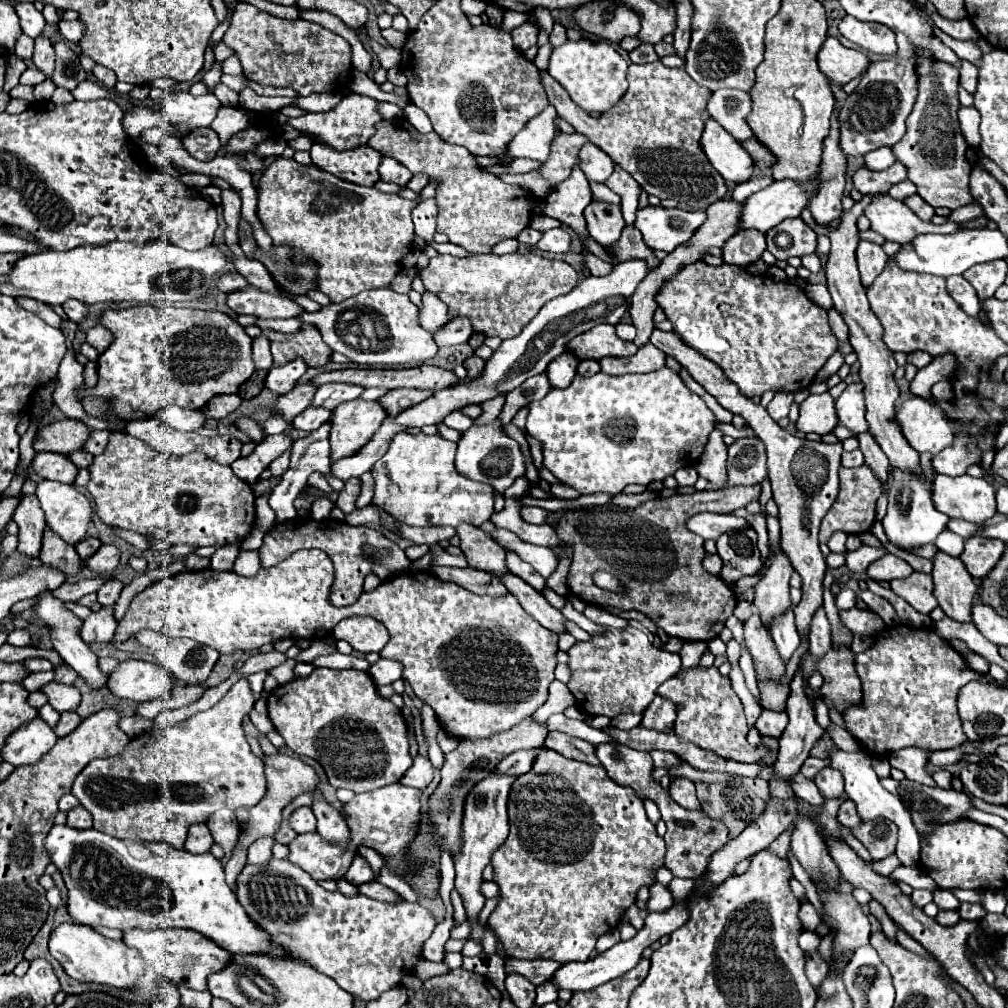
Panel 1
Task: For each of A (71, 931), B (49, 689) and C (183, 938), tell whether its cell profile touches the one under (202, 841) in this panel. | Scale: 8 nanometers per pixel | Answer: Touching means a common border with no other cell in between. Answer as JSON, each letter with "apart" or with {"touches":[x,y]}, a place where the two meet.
{"A":"apart","B":"apart","C":"apart"}

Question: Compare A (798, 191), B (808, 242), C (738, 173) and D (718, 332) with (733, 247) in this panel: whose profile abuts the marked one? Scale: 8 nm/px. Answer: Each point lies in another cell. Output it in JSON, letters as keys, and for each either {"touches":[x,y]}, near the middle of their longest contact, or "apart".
{"A":{"touches":[753,229]},"B":{"touches":[765,241]},"C":"apart","D":{"touches":[735,264]}}

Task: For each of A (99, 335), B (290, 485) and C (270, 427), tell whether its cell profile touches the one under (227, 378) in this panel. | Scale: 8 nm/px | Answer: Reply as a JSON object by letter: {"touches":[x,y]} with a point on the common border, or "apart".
{"A":{"touches":[111,336]},"B":"apart","C":"apart"}

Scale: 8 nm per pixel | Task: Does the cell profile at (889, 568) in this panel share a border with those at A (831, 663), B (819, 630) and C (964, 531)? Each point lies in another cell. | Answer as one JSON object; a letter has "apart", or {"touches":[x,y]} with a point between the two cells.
{"A":"apart","B":"apart","C":"apart"}

